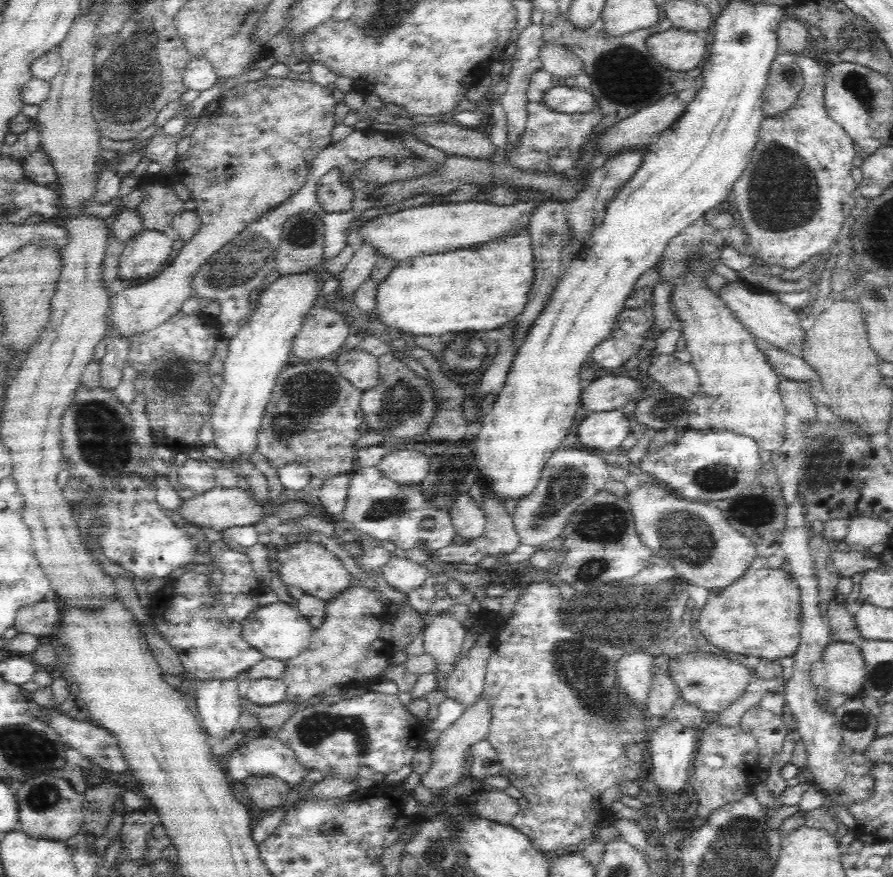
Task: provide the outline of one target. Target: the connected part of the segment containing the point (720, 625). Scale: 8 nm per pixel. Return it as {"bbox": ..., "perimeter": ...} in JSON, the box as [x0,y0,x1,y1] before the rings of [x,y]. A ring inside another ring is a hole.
{"bbox":[697,568,801,680],"perimeter":[[[749,568],[732,586],[720,590],[718,596],[710,592],[699,613],[697,627],[712,646],[724,652],[758,657],[759,663],[752,669],[753,677],[772,680],[783,676],[779,659],[793,657],[798,648],[801,615],[798,585],[784,568]]]}

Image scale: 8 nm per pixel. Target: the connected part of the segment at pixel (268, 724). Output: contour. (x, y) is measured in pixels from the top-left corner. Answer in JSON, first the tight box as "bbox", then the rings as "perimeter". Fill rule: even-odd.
{"bbox":[242,698,300,731],"perimeter":[[[247,698],[242,699],[242,710],[251,712],[258,718],[259,724],[264,728],[272,728],[277,731],[292,714],[300,710],[298,703],[294,701],[280,701],[273,705],[259,705],[251,703]]]}

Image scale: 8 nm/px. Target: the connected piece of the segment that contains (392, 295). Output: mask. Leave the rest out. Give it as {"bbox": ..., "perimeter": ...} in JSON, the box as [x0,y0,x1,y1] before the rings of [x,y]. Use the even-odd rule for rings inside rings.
{"bbox":[376,227,534,336],"perimeter":[[[522,227],[510,236],[488,241],[464,250],[408,258],[377,285],[376,319],[388,328],[398,328],[402,334],[434,336],[462,330],[497,330],[514,321],[525,309],[534,282],[534,251],[528,228]]]}

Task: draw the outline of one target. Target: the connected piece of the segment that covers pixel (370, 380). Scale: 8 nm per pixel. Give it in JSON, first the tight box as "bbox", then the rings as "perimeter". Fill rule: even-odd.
{"bbox":[335,350,380,392],"perimeter":[[[350,350],[335,360],[343,378],[362,392],[372,390],[380,382],[379,358],[362,350]]]}

